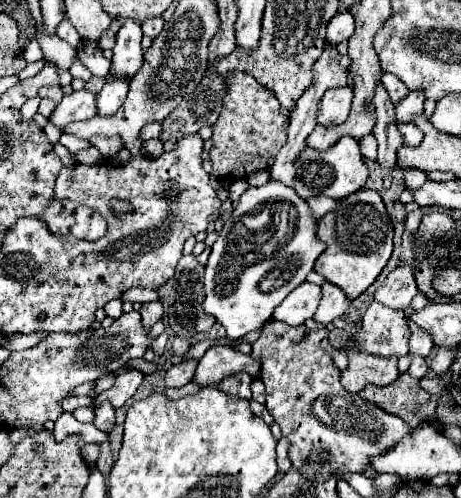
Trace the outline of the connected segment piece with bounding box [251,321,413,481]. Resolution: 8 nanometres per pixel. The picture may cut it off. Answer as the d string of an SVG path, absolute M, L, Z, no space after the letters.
M267 321L261 329L261 337L251 345L251 357L261 361L259 379L265 383L267 391L265 407L289 441L291 465L311 481L325 481L325 477L339 479L345 473L363 473L369 467L369 457L377 457L377 453L383 453L385 447L395 445L401 437L405 437L405 433L413 431L405 425L405 421L401 421L401 417L391 417L391 413L377 409L377 405L365 401L359 393L349 393L341 385L341 369L337 369L331 359L327 361L327 353L319 347L328 334L325 328L313 331L305 325L289 327L279 321Z

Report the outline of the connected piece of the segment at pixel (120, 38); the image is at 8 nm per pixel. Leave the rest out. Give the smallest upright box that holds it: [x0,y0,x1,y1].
[105,19,143,79]

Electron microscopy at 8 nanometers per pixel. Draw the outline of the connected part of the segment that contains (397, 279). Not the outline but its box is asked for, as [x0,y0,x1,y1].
[375,265,417,311]

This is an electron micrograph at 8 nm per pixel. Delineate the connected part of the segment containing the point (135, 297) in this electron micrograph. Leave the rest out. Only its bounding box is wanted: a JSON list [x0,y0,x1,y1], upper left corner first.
[121,287,157,303]

